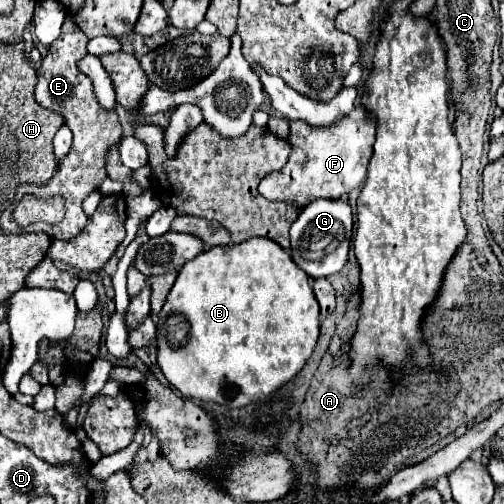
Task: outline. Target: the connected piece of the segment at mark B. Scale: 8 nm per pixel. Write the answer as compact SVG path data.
M254 237L240 245L210 247L178 271L178 279L160 311L156 331L158 365L180 395L240 409L294 379L314 353L318 337L320 307L308 275L278 243Z

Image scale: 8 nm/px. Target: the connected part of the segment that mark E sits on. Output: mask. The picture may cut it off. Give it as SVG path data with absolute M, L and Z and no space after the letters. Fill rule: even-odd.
M66 15L66 21L62 25L62 35L52 43L50 53L42 59L40 69L36 71L38 83L36 83L36 101L50 109L56 111L58 115L64 117L66 125L74 133L74 143L70 153L58 163L58 171L54 177L36 187L30 185L30 193L44 197L44 195L62 195L66 199L66 217L62 223L50 227L46 233L52 239L72 239L86 227L86 215L82 209L82 201L88 193L96 191L102 181L106 179L106 153L110 147L114 147L120 137L122 137L122 125L118 123L116 111L106 111L98 105L96 95L92 91L92 81L78 69L78 61L88 55L88 37L74 25L72 17Z

